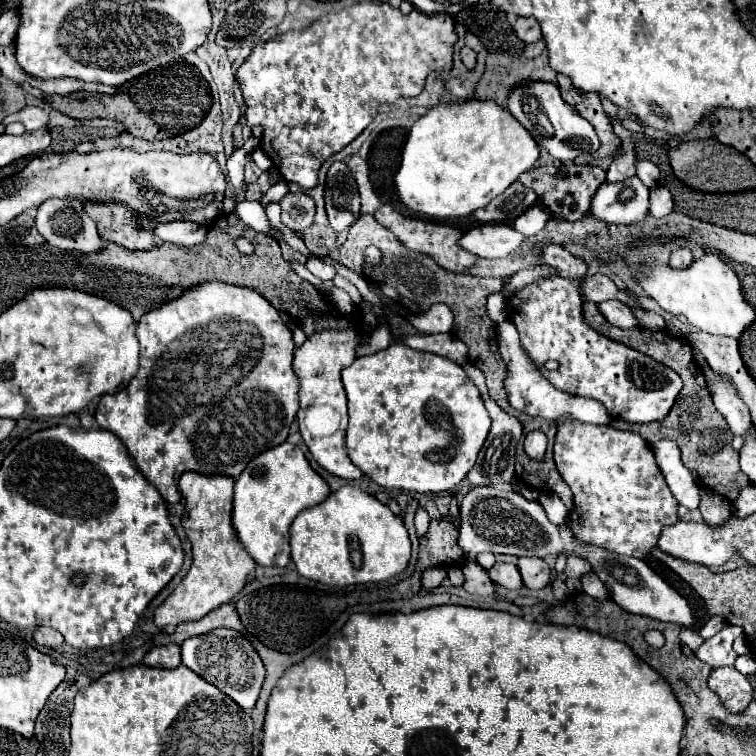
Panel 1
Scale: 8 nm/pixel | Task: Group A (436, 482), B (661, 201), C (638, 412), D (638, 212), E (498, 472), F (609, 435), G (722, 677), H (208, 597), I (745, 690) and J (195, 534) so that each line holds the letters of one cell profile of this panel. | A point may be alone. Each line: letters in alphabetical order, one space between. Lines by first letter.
A
B
C
D
E
F
G I
H J

